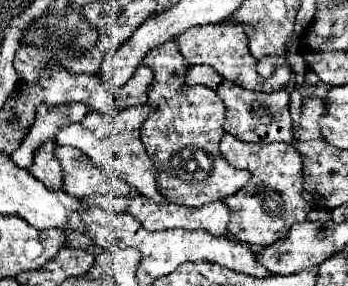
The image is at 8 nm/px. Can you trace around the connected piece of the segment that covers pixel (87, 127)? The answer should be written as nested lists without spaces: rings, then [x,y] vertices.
[[[147,103],[141,107],[127,107],[115,115],[105,115],[105,113],[95,113],[89,111],[83,121],[79,123],[71,123],[67,127],[61,127],[57,131],[57,145],[69,145],[79,149],[81,153],[85,153],[95,167],[107,171],[109,175],[123,179],[125,183],[133,185],[141,195],[149,197],[155,203],[167,203],[167,199],[163,199],[163,195],[159,195],[157,187],[155,187],[155,163],[151,163],[151,159],[145,153],[145,147],[141,143],[141,125],[145,123],[145,119],[149,117],[149,113],[155,111],[155,105]]]

